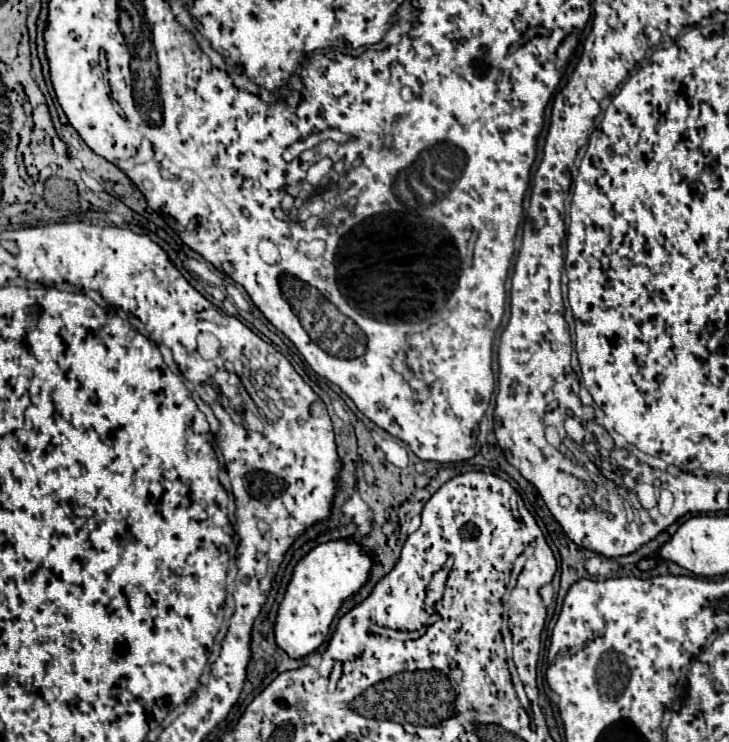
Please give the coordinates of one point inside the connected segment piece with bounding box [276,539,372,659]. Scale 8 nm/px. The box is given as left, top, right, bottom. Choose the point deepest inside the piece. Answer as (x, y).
(332, 572)

